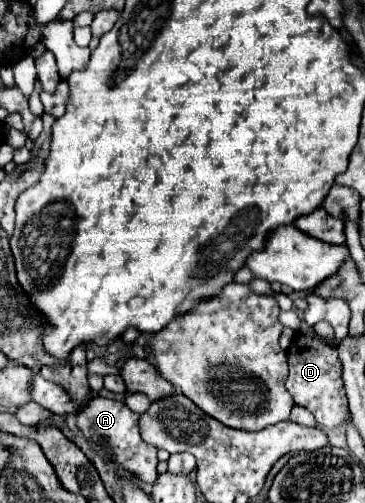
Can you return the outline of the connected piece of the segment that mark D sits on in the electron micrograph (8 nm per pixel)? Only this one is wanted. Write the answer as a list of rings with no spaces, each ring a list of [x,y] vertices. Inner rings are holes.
[[[298,334],[294,336],[292,344],[288,346],[288,378],[286,390],[292,394],[294,402],[306,410],[310,410],[316,422],[326,428],[334,430],[336,426],[348,420],[348,404],[346,404],[346,390],[342,384],[342,364],[334,346],[318,336]]]

